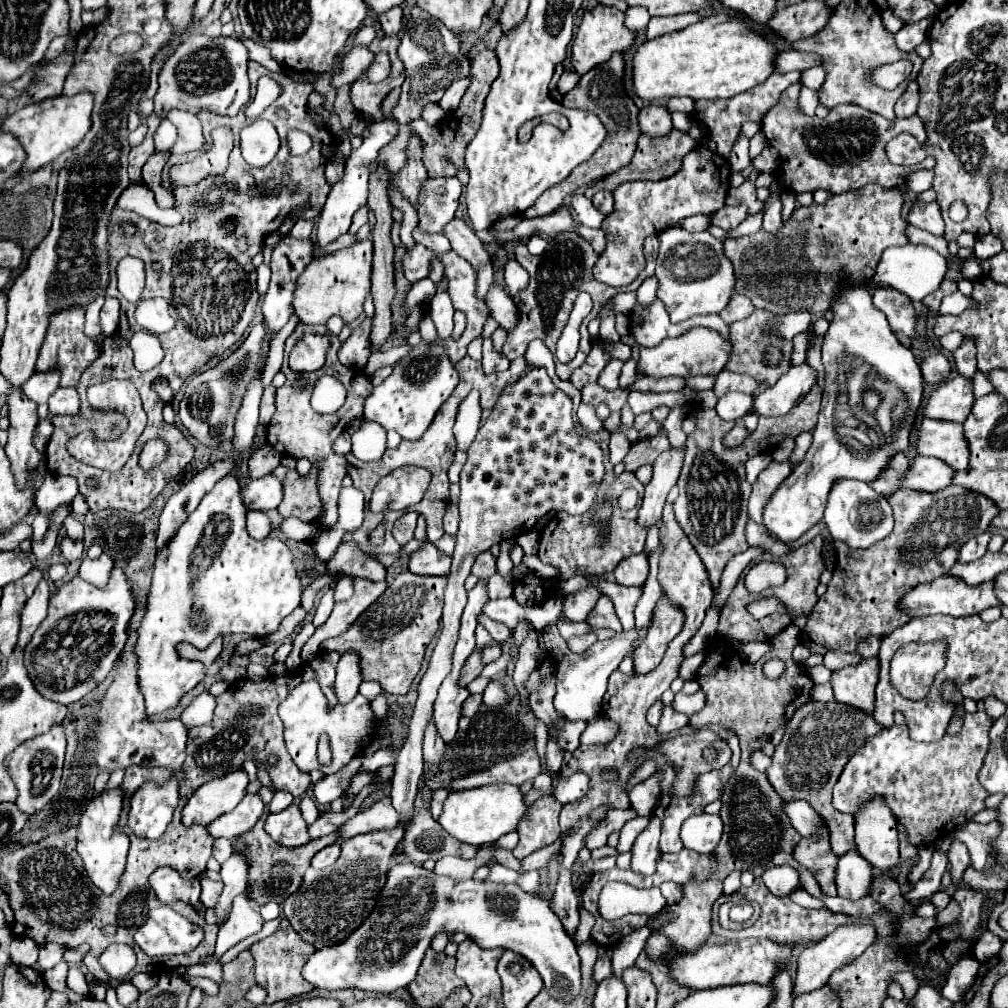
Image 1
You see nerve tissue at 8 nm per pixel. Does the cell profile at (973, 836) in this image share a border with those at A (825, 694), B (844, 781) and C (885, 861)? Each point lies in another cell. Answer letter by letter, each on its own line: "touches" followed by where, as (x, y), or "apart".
A: apart
B: touches (959, 825)
C: apart

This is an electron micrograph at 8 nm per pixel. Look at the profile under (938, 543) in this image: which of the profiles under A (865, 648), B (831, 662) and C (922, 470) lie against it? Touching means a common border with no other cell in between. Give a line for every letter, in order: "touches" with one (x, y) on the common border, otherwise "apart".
A: touches (864, 638)
B: touches (839, 651)
C: touches (926, 491)

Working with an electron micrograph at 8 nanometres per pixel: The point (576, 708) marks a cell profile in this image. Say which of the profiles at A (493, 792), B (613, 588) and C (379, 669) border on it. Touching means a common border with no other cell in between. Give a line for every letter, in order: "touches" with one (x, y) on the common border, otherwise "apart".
A: apart
B: touches (627, 630)
C: apart

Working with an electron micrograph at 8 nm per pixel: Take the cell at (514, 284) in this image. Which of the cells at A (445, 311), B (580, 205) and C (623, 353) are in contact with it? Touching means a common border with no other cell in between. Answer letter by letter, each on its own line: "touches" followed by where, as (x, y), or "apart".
A: apart
B: apart
C: apart

